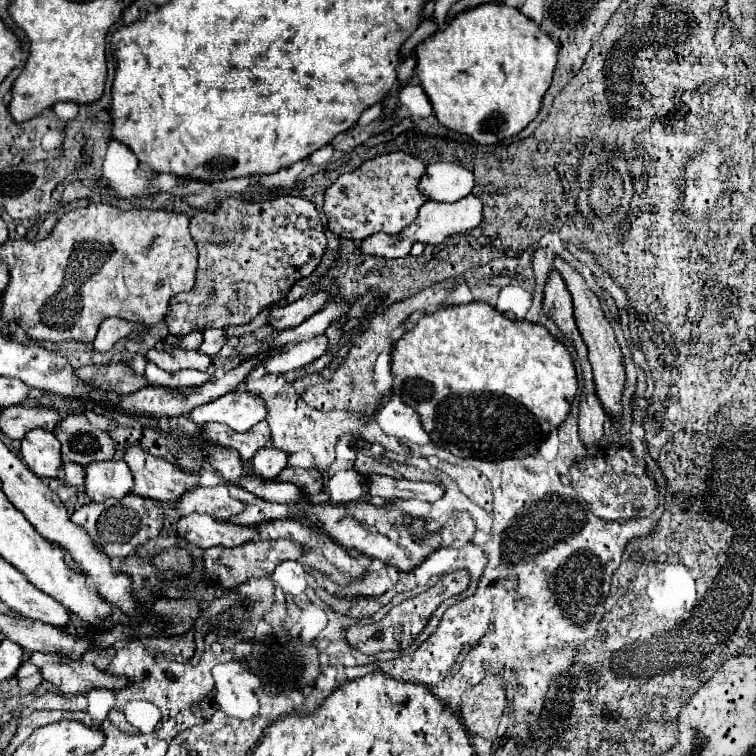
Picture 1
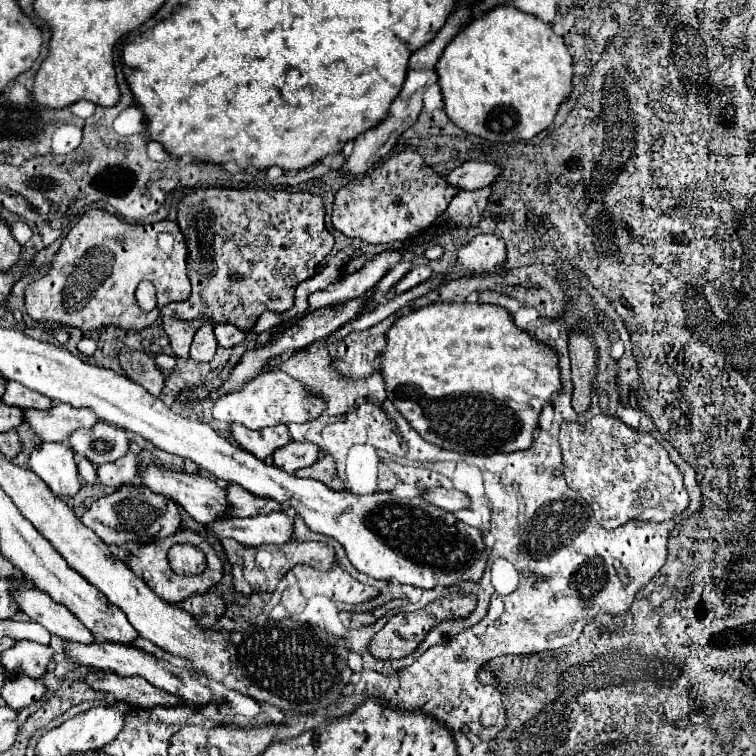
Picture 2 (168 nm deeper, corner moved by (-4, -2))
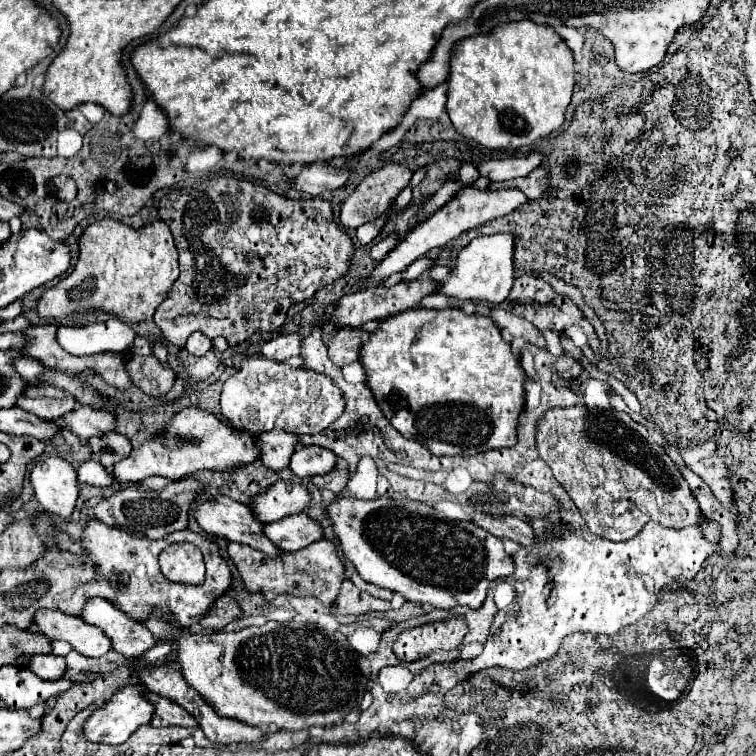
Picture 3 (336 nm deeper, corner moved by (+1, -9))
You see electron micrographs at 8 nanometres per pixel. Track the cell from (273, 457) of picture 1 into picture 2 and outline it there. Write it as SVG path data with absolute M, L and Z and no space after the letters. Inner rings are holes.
M290 442L284 448L280 448L278 452L274 452L272 462L280 470L284 470L288 474L294 474L300 468L316 464L318 458L320 458L320 448L316 448L316 444L312 444L312 442L304 442L304 444Z

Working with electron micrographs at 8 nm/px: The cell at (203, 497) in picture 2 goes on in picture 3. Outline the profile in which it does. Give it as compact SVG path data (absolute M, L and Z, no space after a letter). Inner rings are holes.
M217 495L199 503L195 507L195 519L211 537L237 541L271 557L281 555L281 551L275 551L275 545L263 535L263 531L259 531L263 523L259 523L251 511L247 511L247 505L237 503L227 495Z

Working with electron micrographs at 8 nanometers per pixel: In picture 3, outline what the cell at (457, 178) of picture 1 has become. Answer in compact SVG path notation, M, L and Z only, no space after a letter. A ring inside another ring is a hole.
M531 153L529 157L509 157L509 159L499 159L499 161L485 161L477 167L477 171L481 177L487 177L491 181L507 181L507 179L529 175L535 167L539 167L541 159L543 159L541 153Z

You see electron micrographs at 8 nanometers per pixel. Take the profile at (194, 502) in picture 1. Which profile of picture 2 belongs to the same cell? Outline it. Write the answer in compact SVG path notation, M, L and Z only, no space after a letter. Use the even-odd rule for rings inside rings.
M230 484L228 492L228 502L230 502L230 516L236 518L246 518L246 516L258 516L258 514L270 514L276 510L282 510L282 504L276 504L276 500L264 500L260 496L248 494L244 488Z

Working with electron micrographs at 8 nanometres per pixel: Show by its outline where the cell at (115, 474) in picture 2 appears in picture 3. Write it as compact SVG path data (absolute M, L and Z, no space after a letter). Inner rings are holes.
M191 407L191 409L179 411L179 413L177 413L177 415L169 421L169 423L167 423L167 429L165 429L163 433L159 433L159 437L155 437L155 439L151 439L151 441L143 443L139 449L133 449L133 451L131 451L131 455L129 455L127 459L123 459L123 461L115 463L113 473L111 473L111 475L115 477L115 481L119 481L119 483L139 483L139 481L143 481L143 479L147 479L147 477L153 477L153 475L161 475L161 477L167 477L167 479L171 479L171 481L177 481L177 479L183 479L183 477L187 477L187 475L191 475L191 473L195 473L195 471L203 471L203 469L213 469L213 471L231 471L231 469L235 469L235 467L239 467L239 465L243 465L243 463L251 463L251 461L255 461L255 459L257 459L257 449L253 447L253 435L251 435L251 433L247 433L247 431L235 431L233 427L227 427L223 421L219 421L213 413L201 411L201 409L197 409L197 407ZM163 433L165 433L165 435L183 435L183 439L187 439L187 443L185 443L183 447L171 447L171 451L169 451L167 443L163 443Z

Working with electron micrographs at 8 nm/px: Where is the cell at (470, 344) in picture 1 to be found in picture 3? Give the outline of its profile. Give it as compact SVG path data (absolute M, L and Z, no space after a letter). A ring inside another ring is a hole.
M409 309L381 321L379 331L363 345L361 363L367 371L377 405L391 425L409 439L423 443L433 455L477 455L487 449L507 449L517 443L519 415L525 407L527 373L501 337L499 327L483 315L465 315L461 309Z

